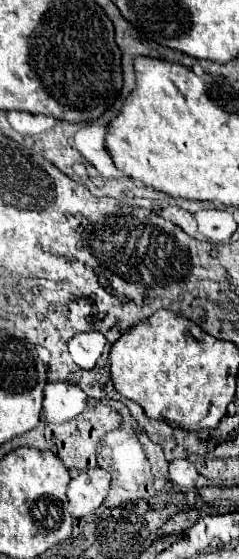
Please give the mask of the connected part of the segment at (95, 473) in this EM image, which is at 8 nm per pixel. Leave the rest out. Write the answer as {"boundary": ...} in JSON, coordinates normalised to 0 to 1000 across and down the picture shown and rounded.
{"boundary":[[[402,835],[351,846],[326,846],[285,864],[285,914],[301,925],[351,925],[377,914],[410,911],[435,896],[460,871],[460,850],[452,843]]]}

